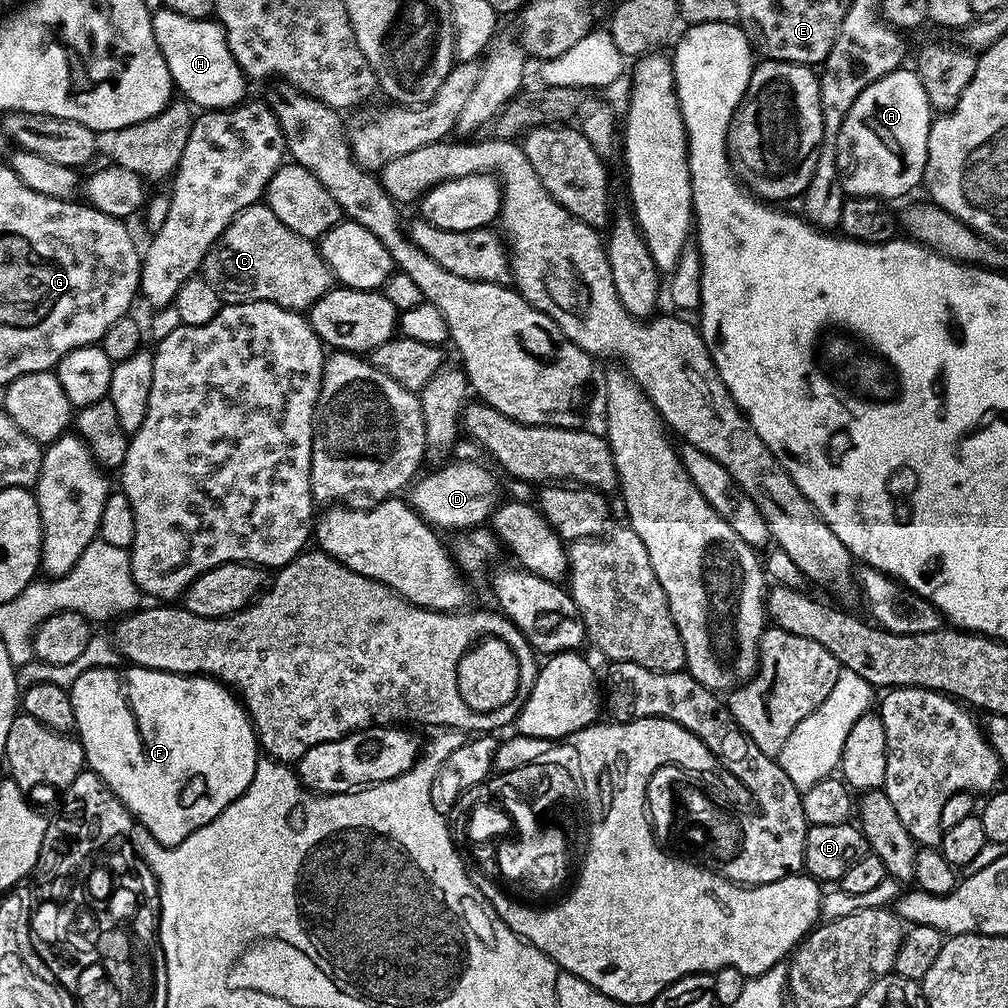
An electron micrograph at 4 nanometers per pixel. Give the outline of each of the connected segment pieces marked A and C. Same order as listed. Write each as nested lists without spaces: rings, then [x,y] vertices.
[[[901,66],[877,81],[870,82],[845,114],[838,132],[837,169],[840,172],[841,186],[849,197],[877,197],[888,201],[921,187],[934,113],[926,98],[926,90],[922,90],[922,82],[916,77],[915,71],[908,69],[907,72],[906,69],[907,67]]]
[[[264,202],[241,210],[233,218],[224,235],[206,254],[202,265],[202,275],[225,301],[261,300],[262,302],[274,302],[278,306],[299,313],[312,308],[314,302],[318,302],[318,298],[327,294],[328,289],[334,284],[333,274],[326,266],[319,247],[313,241],[294,234],[294,230],[290,230],[290,226],[278,222],[274,210],[270,210],[267,203]]]

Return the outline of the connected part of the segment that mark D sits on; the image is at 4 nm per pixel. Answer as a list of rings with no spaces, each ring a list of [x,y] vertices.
[[[464,460],[451,463],[429,476],[421,475],[411,485],[410,503],[418,515],[437,529],[471,530],[483,525],[486,517],[493,511],[492,495],[496,492],[496,480],[479,462]]]

